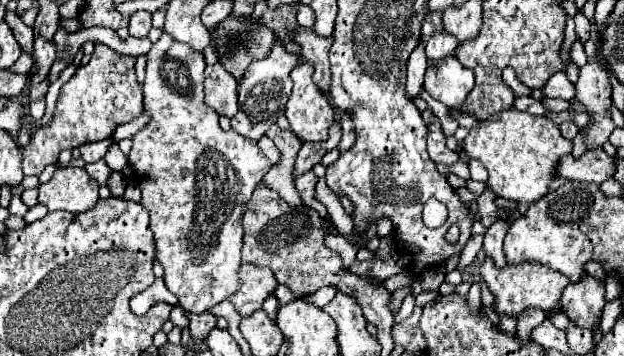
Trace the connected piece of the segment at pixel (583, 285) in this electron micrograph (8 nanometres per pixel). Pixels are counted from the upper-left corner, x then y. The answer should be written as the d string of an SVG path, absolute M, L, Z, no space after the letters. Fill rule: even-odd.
M584 274L578 282L572 282L564 288L560 300L564 312L570 320L576 320L582 328L592 328L604 308L604 282Z

